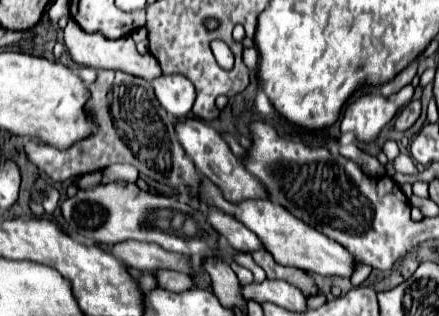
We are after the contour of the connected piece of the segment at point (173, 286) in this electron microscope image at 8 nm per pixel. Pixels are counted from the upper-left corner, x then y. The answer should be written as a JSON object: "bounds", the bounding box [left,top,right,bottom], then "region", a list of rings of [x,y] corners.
{"bounds":[157,270,195,292],"region":[[[157,270],[157,280],[159,280],[159,288],[171,290],[171,292],[185,292],[189,288],[195,288],[195,282],[191,276],[183,274],[183,272],[173,272],[173,270]]]}

